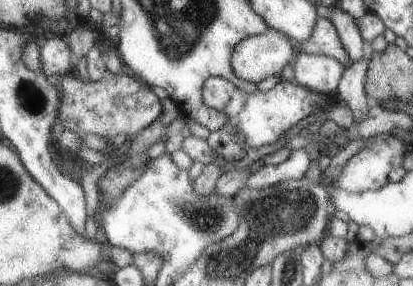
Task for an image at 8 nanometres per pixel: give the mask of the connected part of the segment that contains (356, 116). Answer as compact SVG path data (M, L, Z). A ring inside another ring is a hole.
M364 43L364 57L358 63L352 63L344 68L334 93L342 99L342 103L348 105L352 113L353 123L360 123L366 117L366 111L371 102L364 95L364 77L366 65L372 57L372 48L369 43Z

